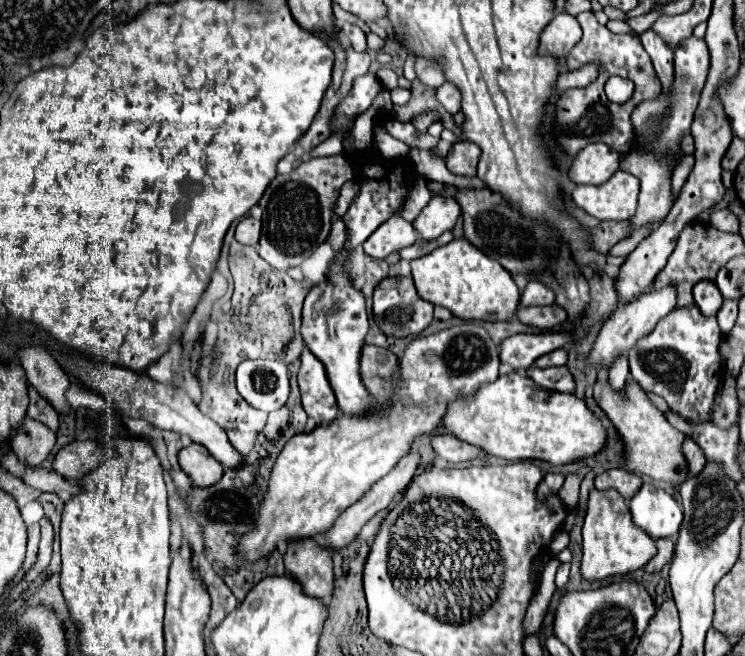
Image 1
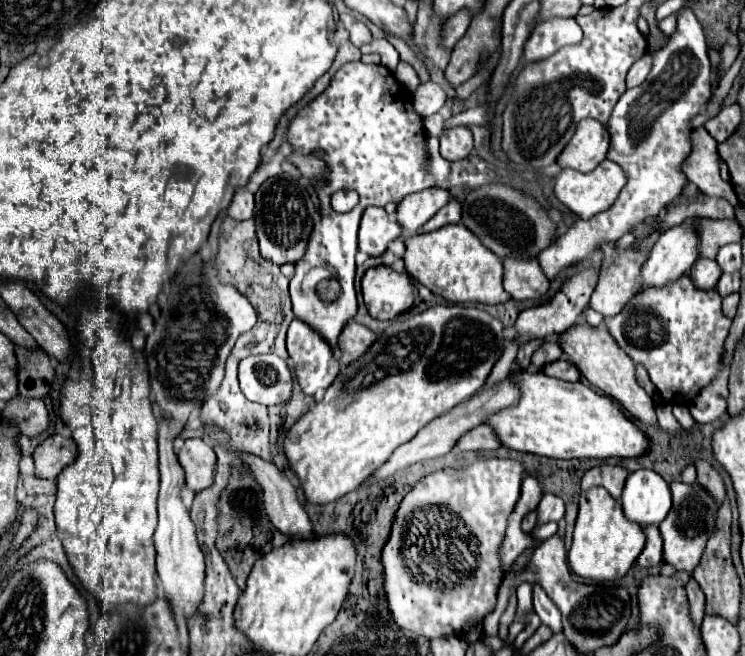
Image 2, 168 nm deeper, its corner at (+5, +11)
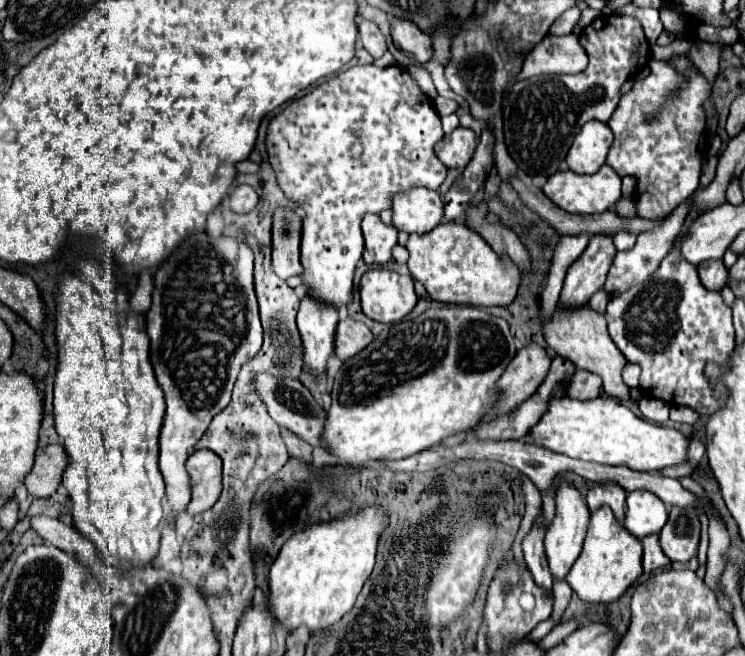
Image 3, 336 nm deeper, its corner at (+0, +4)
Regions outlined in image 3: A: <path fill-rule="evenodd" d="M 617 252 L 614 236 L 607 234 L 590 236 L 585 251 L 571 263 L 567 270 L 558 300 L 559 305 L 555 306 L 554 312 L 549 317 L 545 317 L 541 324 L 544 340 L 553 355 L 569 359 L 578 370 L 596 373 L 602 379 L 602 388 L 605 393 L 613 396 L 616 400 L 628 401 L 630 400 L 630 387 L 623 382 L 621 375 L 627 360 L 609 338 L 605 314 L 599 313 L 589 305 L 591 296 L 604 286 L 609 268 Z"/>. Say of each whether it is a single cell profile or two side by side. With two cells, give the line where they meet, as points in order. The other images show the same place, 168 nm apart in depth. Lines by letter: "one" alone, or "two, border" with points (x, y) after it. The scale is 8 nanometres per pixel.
A: two, border (588, 302), (578, 306), (559, 305)

